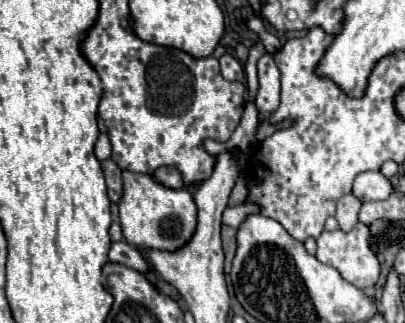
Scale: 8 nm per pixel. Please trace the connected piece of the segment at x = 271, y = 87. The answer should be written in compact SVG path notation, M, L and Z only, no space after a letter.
M263 54L257 62L257 70L259 70L257 108L259 120L265 120L279 106L279 68L275 66L271 54Z

